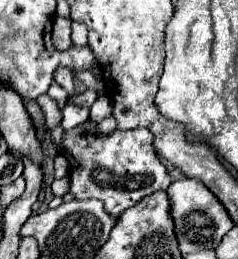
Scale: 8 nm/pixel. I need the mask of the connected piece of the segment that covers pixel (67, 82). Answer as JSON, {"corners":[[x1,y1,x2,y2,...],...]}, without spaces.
{"corners":[[56,70,56,82,68,92,70,98,74,98,78,94,74,88,74,74,70,70]]}

